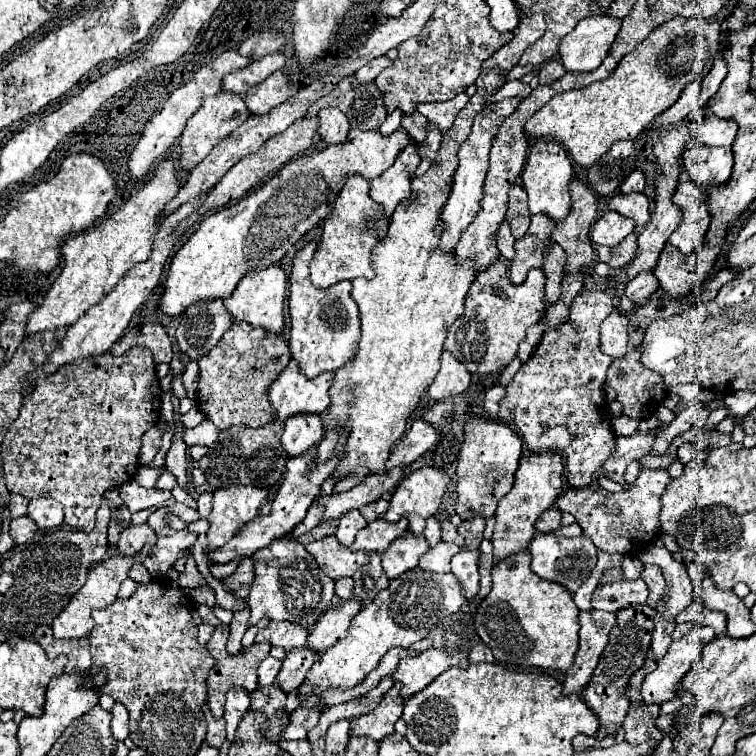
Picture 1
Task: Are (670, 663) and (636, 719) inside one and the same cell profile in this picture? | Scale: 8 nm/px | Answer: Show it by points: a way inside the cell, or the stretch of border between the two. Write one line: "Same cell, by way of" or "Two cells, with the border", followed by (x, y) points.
Two cells, with the border (655, 659), (656, 668), (652, 669), (652, 672), (645, 676), (641, 690), (643, 700), (647, 706), (659, 705)

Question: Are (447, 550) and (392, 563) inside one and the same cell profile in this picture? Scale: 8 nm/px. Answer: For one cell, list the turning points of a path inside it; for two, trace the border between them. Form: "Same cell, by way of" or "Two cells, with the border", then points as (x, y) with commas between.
Two cells, with the border (418, 567), (421, 556), (423, 556), (423, 554), (425, 554), (425, 552), (427, 552), (427, 550), (429, 550), (430, 547)

